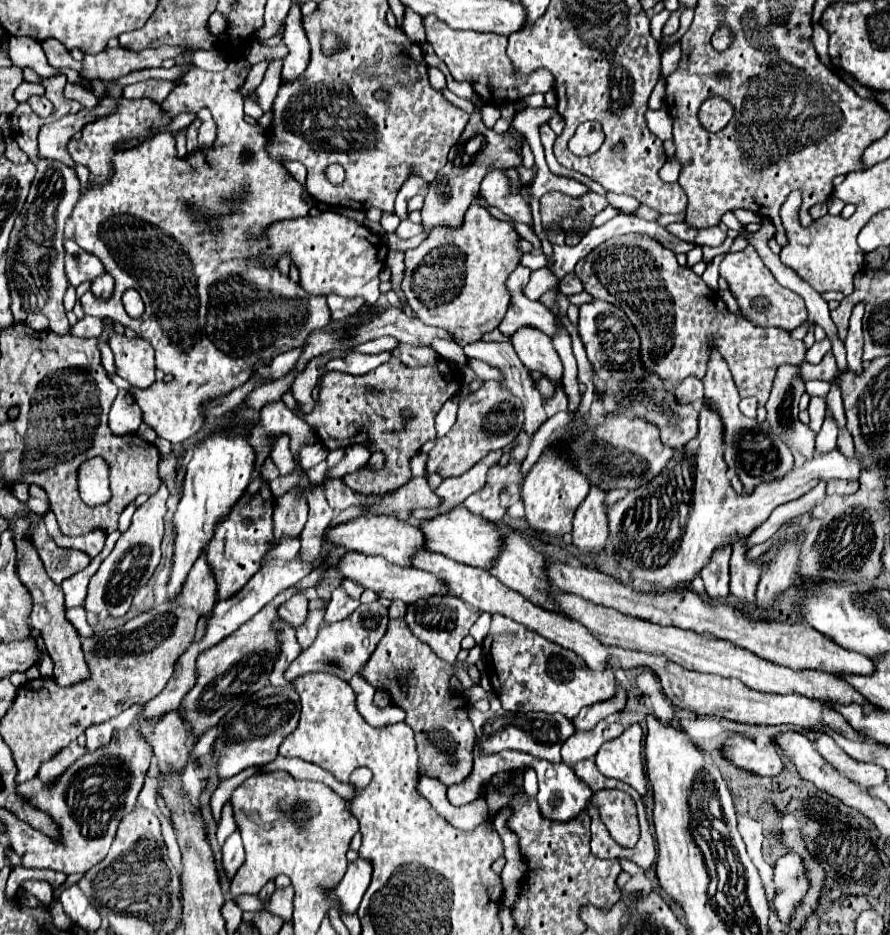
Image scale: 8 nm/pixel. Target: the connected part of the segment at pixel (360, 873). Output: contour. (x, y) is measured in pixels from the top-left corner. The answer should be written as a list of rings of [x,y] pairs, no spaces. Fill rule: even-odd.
[[[360,856],[348,864],[348,872],[344,874],[342,882],[338,884],[338,898],[340,898],[340,906],[346,912],[356,912],[360,906],[360,900],[370,884],[370,876],[372,876],[372,868],[370,868],[370,860],[362,860]]]

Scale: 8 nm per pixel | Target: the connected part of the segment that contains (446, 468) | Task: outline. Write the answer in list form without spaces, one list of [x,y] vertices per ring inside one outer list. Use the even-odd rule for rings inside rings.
[[[484,382],[480,390],[470,396],[460,398],[456,424],[450,428],[446,436],[436,440],[436,446],[428,453],[428,474],[440,472],[442,478],[460,476],[470,470],[480,458],[484,458],[490,450],[502,450],[510,442],[514,442],[524,424],[524,412],[518,398],[506,388],[500,388],[498,382]]]

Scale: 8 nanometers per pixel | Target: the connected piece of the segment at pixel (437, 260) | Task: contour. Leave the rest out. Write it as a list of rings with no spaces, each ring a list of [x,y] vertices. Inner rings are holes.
[[[474,202],[460,228],[436,228],[418,248],[406,250],[402,280],[406,302],[424,324],[450,332],[462,348],[480,340],[484,332],[498,328],[510,306],[506,280],[522,256],[516,242],[512,224],[496,220]]]

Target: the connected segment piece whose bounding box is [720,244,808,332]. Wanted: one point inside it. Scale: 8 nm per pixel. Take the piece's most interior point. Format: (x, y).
(761, 299)

